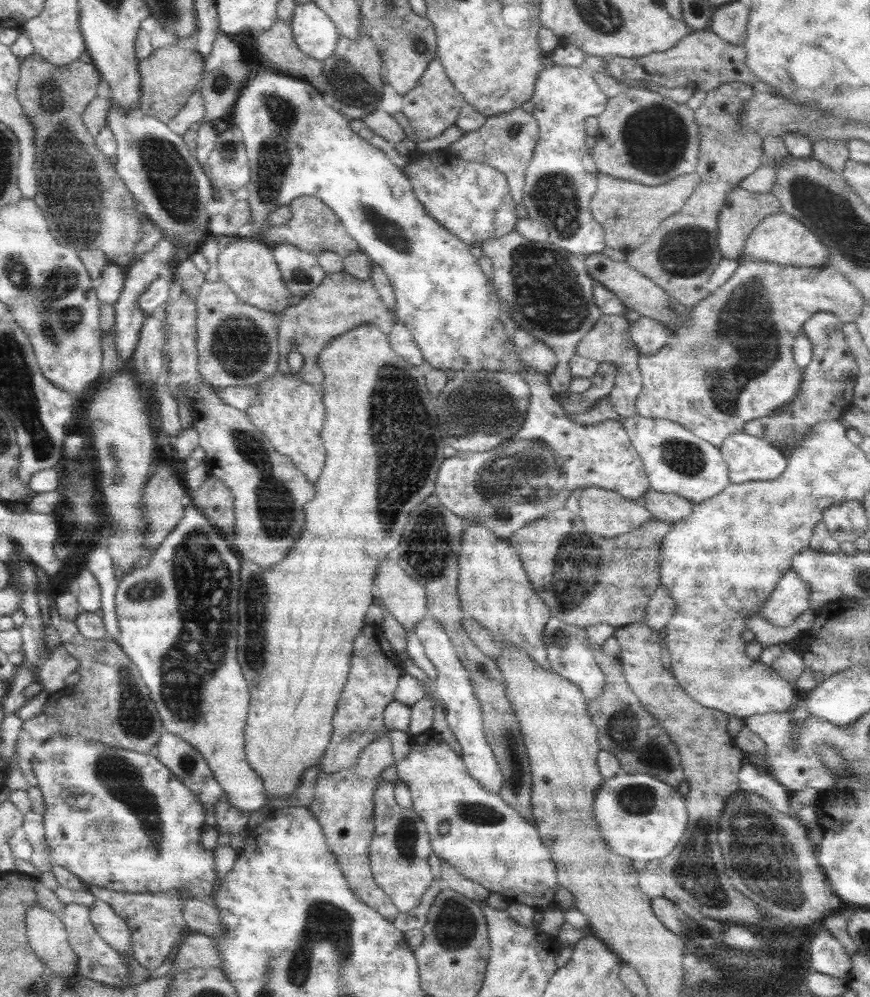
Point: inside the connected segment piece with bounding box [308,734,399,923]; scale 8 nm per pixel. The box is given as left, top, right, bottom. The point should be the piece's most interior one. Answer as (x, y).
(342, 805)

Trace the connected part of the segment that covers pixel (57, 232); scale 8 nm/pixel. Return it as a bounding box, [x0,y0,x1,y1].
[16,53,148,268]

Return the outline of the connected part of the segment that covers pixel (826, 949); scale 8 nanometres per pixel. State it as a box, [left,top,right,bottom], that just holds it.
[810,925,851,980]

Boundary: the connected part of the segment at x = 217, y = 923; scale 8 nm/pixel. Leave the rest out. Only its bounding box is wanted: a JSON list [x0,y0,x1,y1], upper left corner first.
[182,896,225,938]

